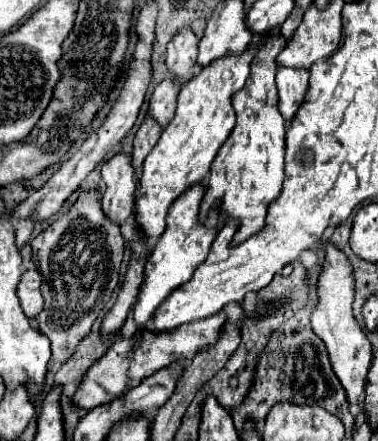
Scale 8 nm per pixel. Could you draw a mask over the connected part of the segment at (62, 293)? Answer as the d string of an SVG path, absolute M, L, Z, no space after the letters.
M99 189L81 191L79 199L73 203L73 207L65 215L53 219L53 223L45 231L41 231L37 237L31 239L33 261L39 269L39 273L43 275L41 293L45 299L43 311L35 317L35 321L37 321L37 329L43 335L47 335L51 341L53 357L49 363L49 371L53 369L55 363L65 363L75 353L75 347L79 345L79 341L91 333L93 321L105 309L107 301L111 299L111 295L119 283L119 269L121 269L121 261L123 261L125 241L119 233L119 225L109 223L109 219L105 217L99 199L101 199Z

